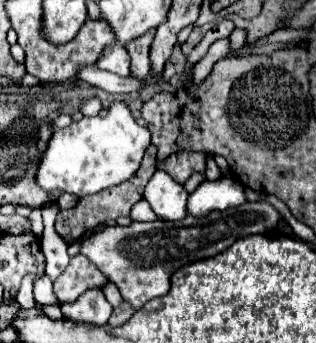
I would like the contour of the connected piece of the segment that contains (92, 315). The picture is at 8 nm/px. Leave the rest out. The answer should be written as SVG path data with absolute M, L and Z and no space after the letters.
M88 290L76 302L62 302L60 308L64 318L96 326L106 324L112 314L112 304L106 300L102 290Z

